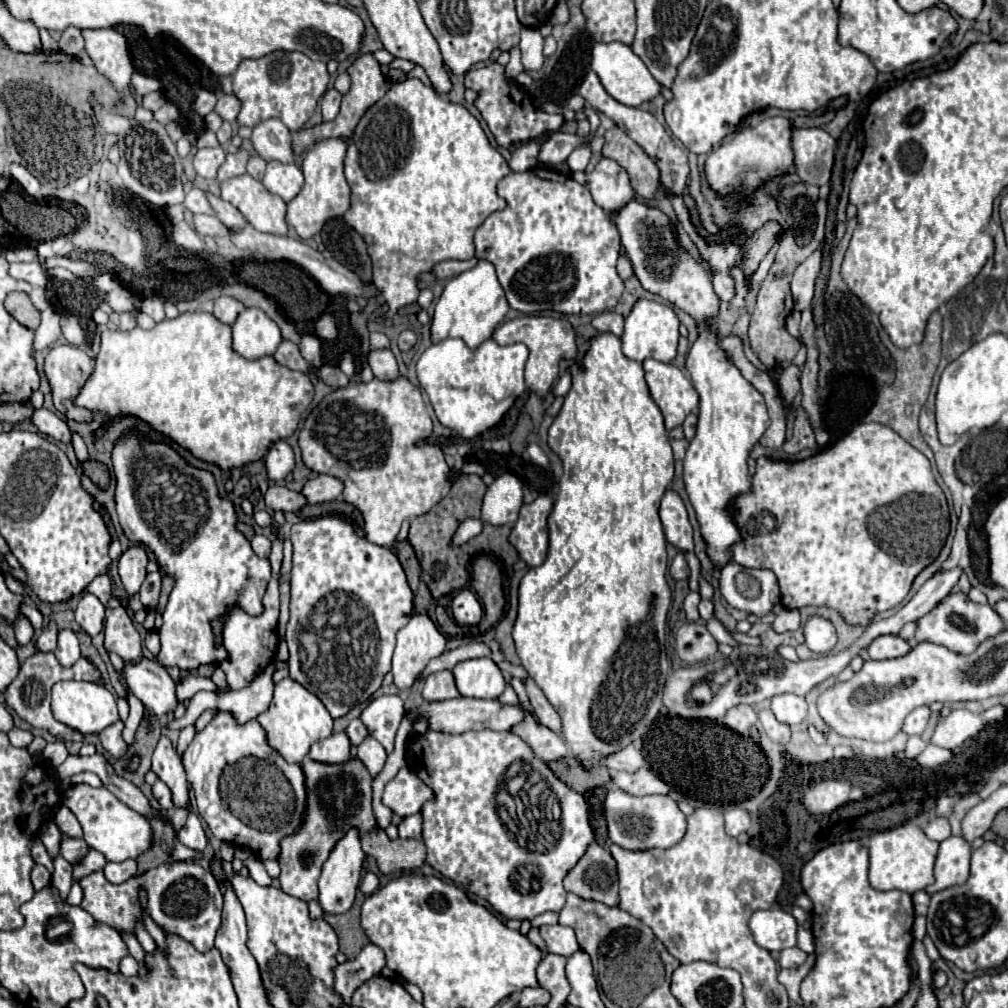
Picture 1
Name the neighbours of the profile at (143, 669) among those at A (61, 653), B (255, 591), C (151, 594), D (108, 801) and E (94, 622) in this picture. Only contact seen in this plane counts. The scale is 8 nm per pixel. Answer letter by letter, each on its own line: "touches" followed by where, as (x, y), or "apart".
A: apart
B: touches (159, 662)
C: apart
D: apart
E: apart

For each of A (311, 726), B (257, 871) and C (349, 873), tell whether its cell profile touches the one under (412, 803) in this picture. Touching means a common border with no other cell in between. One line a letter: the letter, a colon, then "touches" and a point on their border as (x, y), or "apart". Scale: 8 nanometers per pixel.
A: apart
B: apart
C: apart

